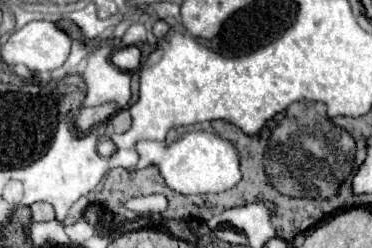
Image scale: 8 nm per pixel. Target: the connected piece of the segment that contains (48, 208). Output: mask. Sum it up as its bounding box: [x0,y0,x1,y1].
[31,202,55,222]

